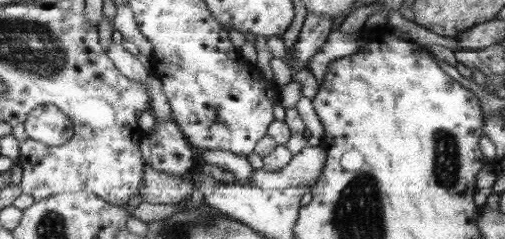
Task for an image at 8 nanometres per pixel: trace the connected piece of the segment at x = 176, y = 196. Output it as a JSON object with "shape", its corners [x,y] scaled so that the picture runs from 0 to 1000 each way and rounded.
{"shape":[[[289,686],[281,803],[285,841],[303,854],[350,854],[384,820],[386,766],[376,741],[335,736]]]}

